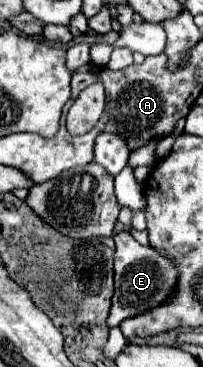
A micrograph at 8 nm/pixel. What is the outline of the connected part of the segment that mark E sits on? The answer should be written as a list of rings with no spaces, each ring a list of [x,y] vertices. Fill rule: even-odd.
[[[119,232],[115,236],[115,256],[113,256],[113,270],[115,270],[115,294],[111,298],[111,310],[107,316],[107,326],[115,328],[119,326],[125,318],[133,318],[139,316],[143,312],[149,312],[161,304],[165,304],[175,288],[177,288],[177,278],[179,272],[175,268],[175,264],[159,254],[155,248],[151,246],[141,246],[131,232]]]

